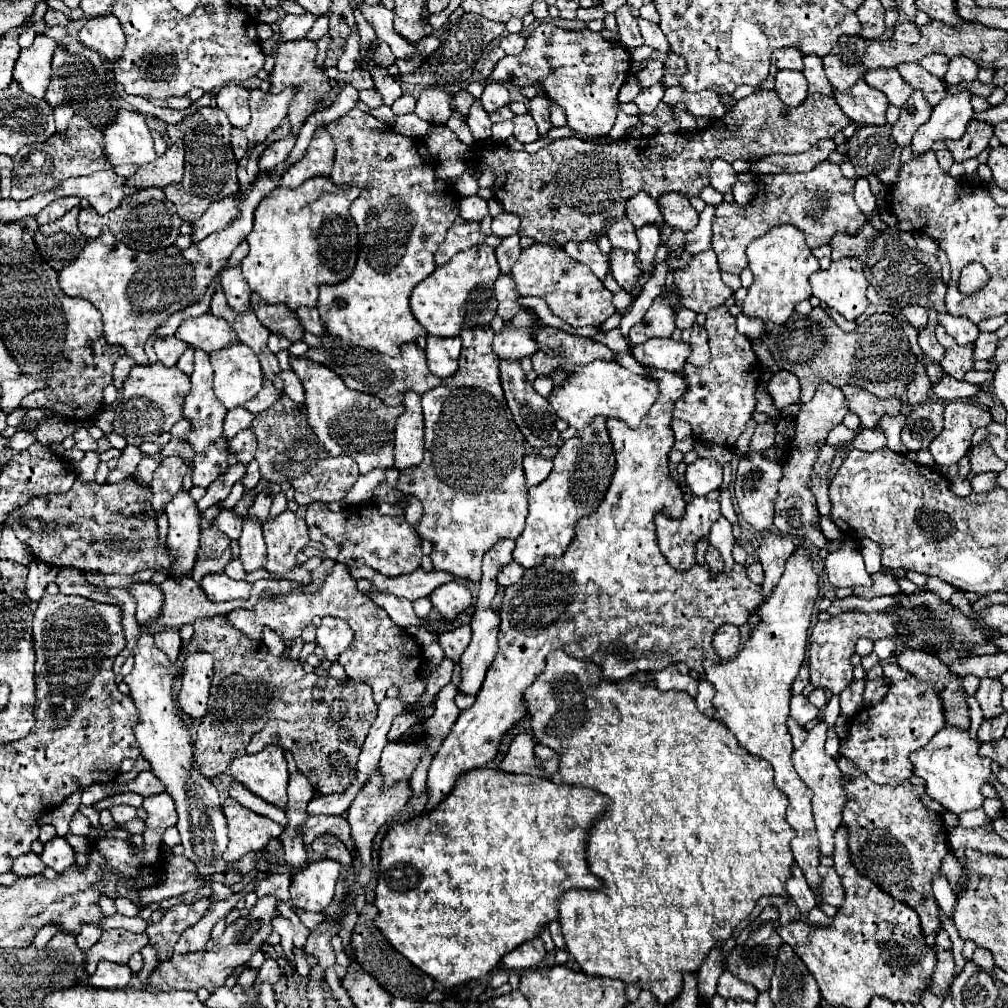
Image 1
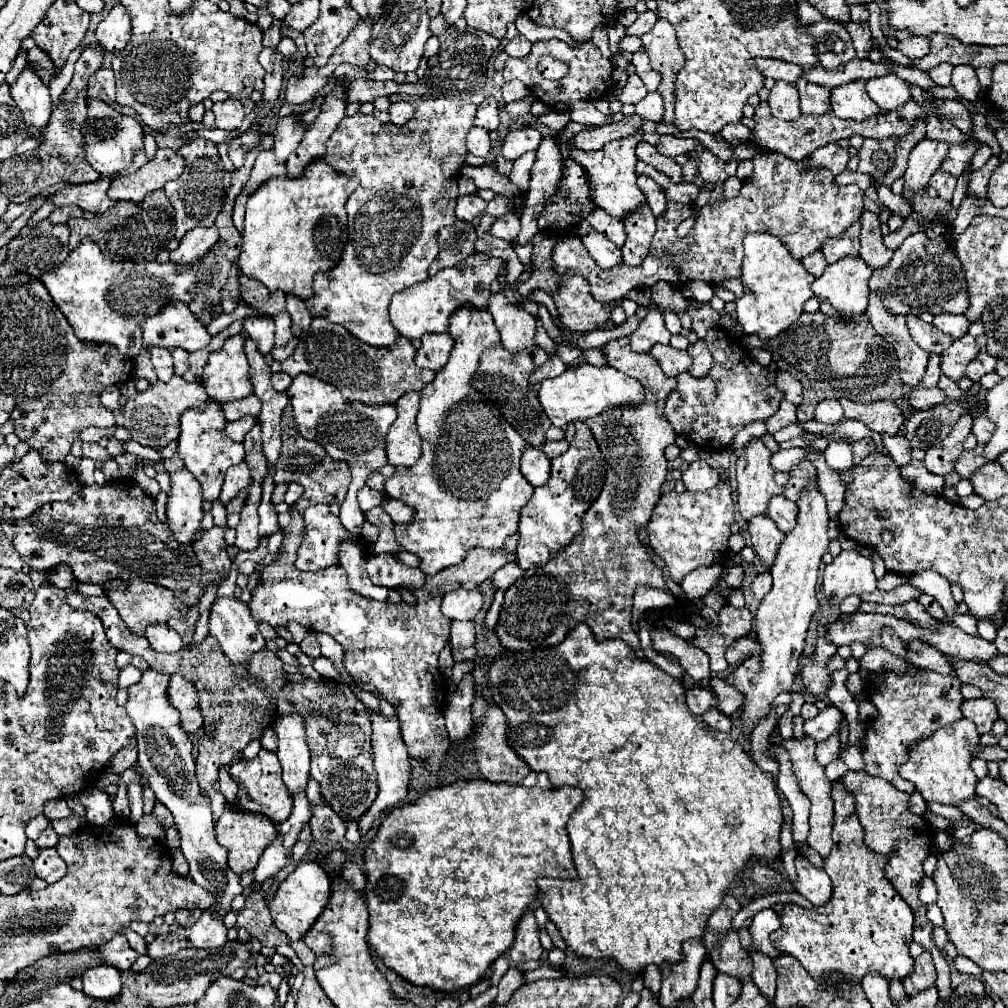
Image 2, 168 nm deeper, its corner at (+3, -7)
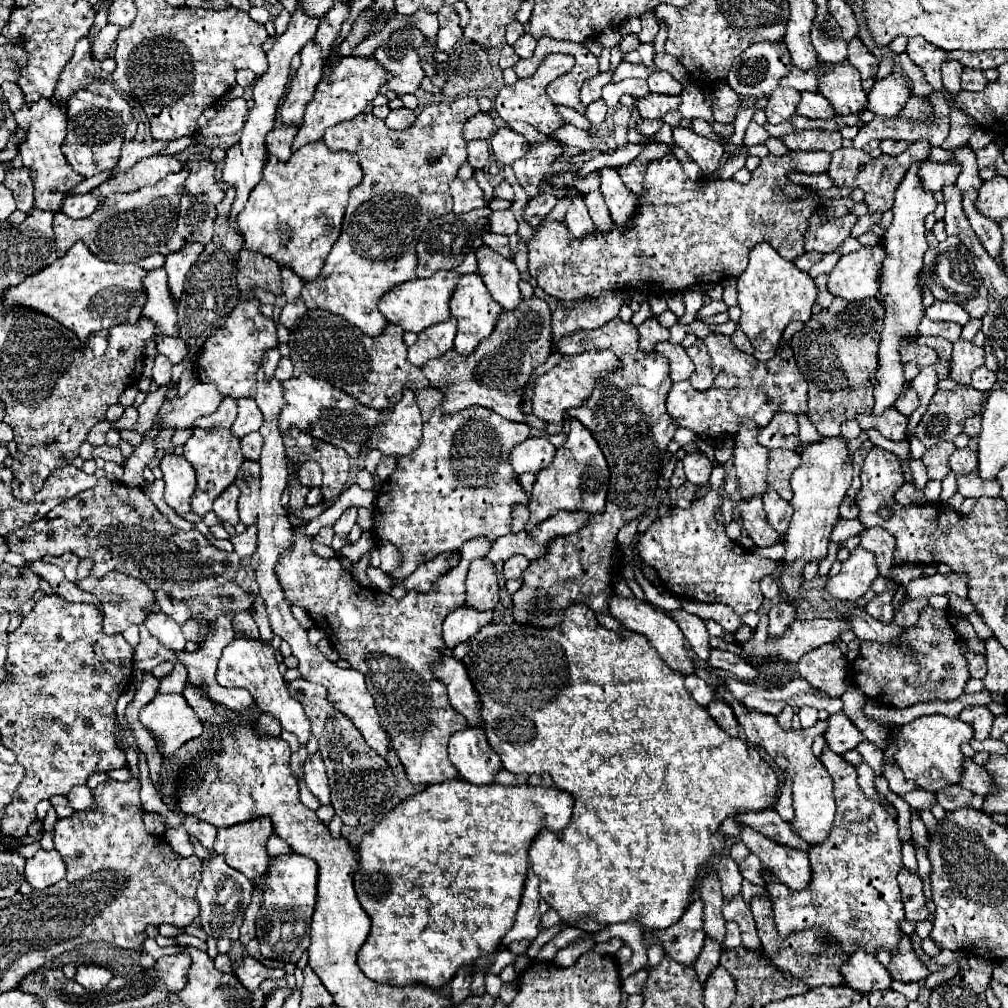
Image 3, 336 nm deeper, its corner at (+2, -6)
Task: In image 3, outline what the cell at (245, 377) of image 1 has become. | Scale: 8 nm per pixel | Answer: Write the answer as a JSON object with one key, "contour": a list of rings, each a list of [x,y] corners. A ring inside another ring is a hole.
{"contour":[[[243,300],[225,318],[223,326],[201,346],[195,358],[195,372],[201,382],[215,382],[219,392],[231,398],[253,398],[257,384],[257,370],[267,350],[277,346],[275,322],[265,318],[259,310],[259,300]]]}

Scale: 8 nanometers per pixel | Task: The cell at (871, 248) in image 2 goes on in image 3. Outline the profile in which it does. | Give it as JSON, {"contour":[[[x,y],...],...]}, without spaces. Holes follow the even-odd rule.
{"contour":[[[907,344],[903,350],[903,360],[905,360],[905,370],[909,376],[909,380],[915,378],[915,374],[919,372],[919,366],[931,366],[939,362],[939,356],[933,348],[929,346],[919,346],[919,344]]]}

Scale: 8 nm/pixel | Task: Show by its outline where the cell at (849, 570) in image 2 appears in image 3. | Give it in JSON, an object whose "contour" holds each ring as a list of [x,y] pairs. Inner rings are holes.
{"contour":[[[857,546],[847,562],[843,562],[841,572],[835,578],[827,578],[825,590],[829,596],[841,600],[841,602],[855,602],[859,596],[863,596],[871,582],[879,576],[875,554]]]}

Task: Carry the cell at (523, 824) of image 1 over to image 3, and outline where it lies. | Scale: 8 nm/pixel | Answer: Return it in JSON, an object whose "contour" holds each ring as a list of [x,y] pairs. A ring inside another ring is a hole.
{"contour":[[[455,778],[429,786],[395,806],[359,844],[359,866],[353,884],[363,910],[371,918],[371,932],[357,956],[361,972],[375,982],[397,986],[419,982],[441,988],[453,980],[461,966],[495,954],[519,908],[529,866],[529,844],[543,828],[561,834],[571,820],[573,804],[573,796],[559,788],[529,784],[475,786]]]}

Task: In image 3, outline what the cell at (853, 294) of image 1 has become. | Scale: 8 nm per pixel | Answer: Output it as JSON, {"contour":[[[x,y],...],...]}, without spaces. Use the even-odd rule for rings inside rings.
{"contour":[[[883,244],[873,248],[859,248],[847,256],[841,256],[829,274],[827,288],[833,296],[845,300],[875,298],[879,294],[879,278],[885,260]]]}

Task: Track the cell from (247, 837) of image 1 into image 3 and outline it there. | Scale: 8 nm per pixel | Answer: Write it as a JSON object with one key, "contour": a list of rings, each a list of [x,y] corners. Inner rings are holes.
{"contour":[[[255,818],[245,824],[235,824],[233,828],[219,828],[215,854],[221,854],[231,868],[255,882],[269,866],[267,840],[271,834],[273,824],[269,818]]]}

